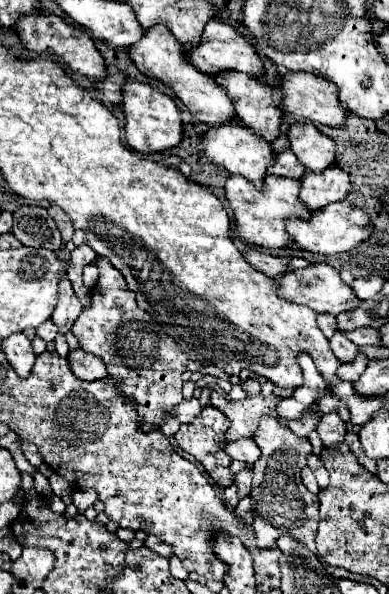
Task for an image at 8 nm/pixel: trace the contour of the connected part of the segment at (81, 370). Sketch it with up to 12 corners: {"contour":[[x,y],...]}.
{"contour":[[83,349],[69,351],[71,371],[81,381],[107,377],[105,363]]}

